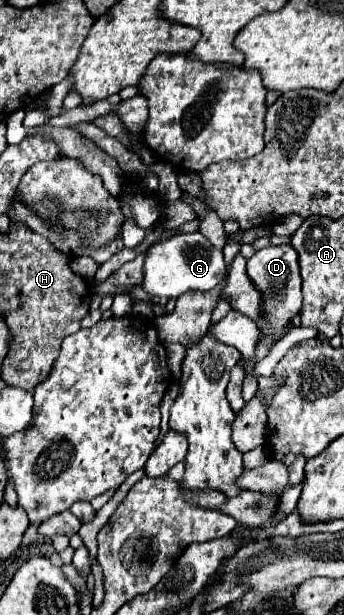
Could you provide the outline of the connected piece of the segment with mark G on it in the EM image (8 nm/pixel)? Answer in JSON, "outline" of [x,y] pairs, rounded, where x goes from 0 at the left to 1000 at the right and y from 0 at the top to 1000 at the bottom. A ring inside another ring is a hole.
{"outline":[[[544,379],[497,385],[491,392],[456,395],[433,405],[422,424],[416,470],[439,480],[515,486],[544,473],[613,473],[654,450],[648,408],[619,402],[584,379]]]}

